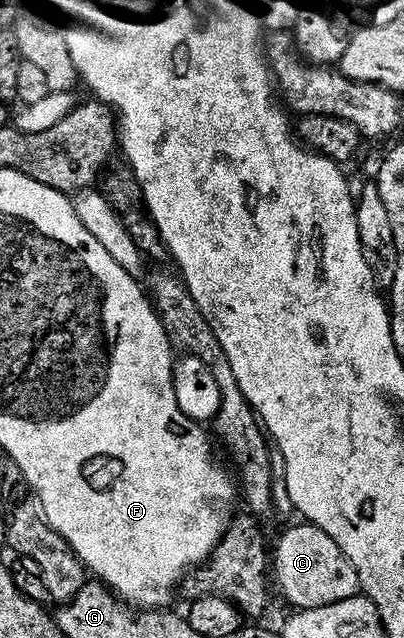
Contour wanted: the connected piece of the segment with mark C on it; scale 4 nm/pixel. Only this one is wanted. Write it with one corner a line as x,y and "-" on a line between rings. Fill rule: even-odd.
305,521
288,528
279,537
278,544
275,547
273,544
272,571
278,574
278,587
294,609
332,605
332,601
344,601
360,591
356,569
344,557
340,545
328,533

